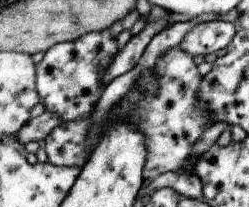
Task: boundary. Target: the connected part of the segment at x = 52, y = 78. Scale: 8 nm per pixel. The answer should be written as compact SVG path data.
M110 30L88 32L74 42L52 46L36 66L38 102L44 105L46 112L58 114L60 124L90 116L102 92L102 76L118 51L116 38Z

